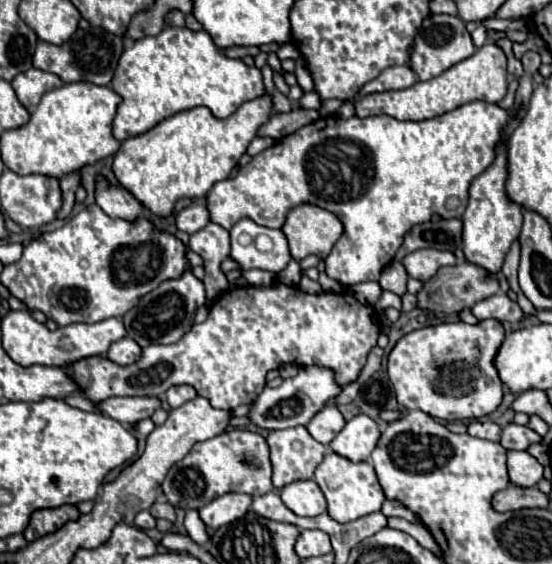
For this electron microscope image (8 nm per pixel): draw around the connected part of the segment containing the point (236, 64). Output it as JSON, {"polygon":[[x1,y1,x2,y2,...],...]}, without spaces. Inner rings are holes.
{"polygon":[[165,27,155,37,133,41,119,57,111,85,123,97,113,119,113,135,119,141,147,133,159,121,199,105,209,107,215,117,225,119,245,101,265,93,257,67,247,67,241,59,229,59,213,45,205,31,185,27]]}

